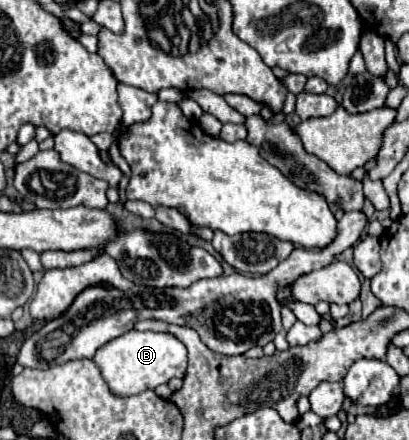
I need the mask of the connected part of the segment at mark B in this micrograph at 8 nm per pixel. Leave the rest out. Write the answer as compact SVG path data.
M130 330L98 348L94 356L94 362L100 366L110 390L114 390L114 394L118 396L140 394L144 390L154 390L156 386L166 384L172 378L182 378L182 374L186 374L186 360L186 346L174 334L152 330Z

